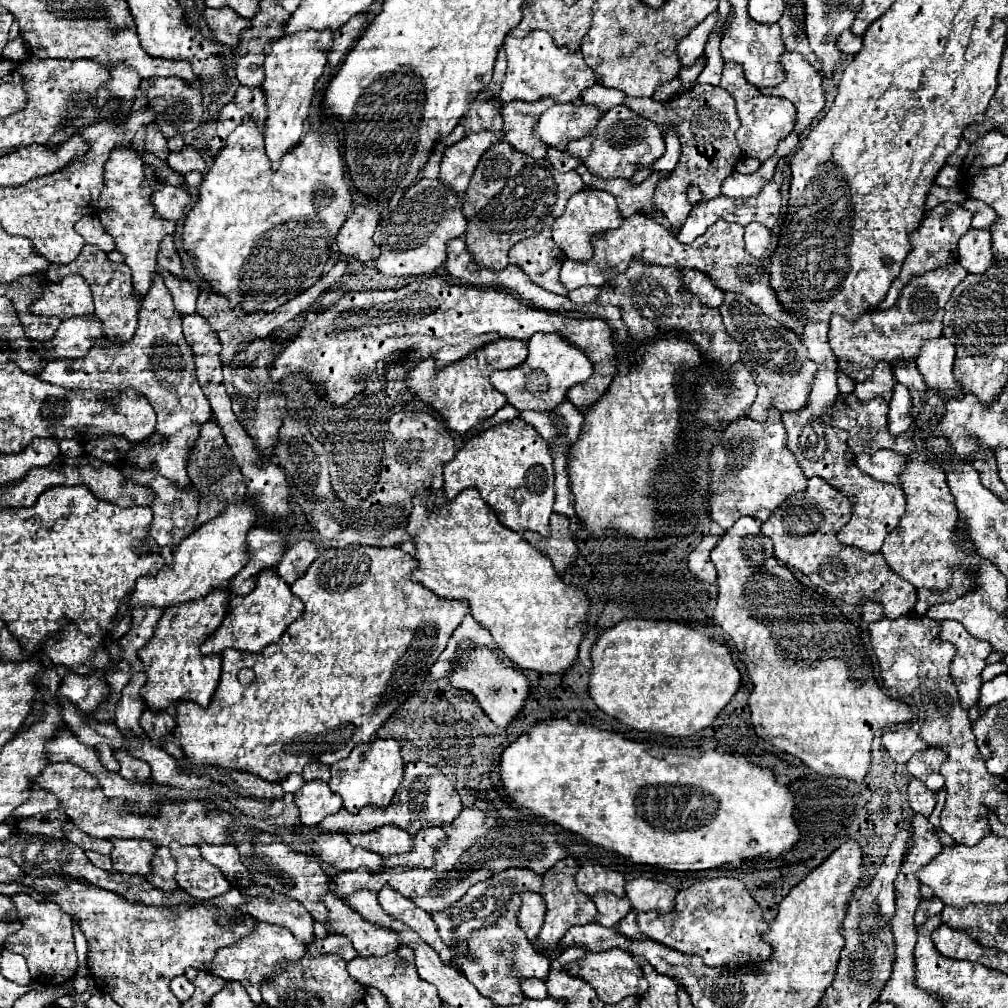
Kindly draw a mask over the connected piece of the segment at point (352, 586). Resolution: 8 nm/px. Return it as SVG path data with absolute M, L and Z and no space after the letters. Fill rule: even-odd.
M339 544L333 550L319 550L321 554L315 558L315 562L309 566L309 570L303 574L303 578L295 580L291 584L291 592L301 598L301 602L305 604L305 616L299 616L299 620L295 620L285 634L281 636L279 642L267 646L263 652L259 654L251 654L251 652L239 652L239 650L225 650L223 652L223 670L221 670L221 678L217 684L217 690L211 698L211 704L201 708L199 704L181 700L177 702L177 726L173 730L173 740L181 746L185 760L189 762L189 766L221 766L221 768L233 768L233 770L241 770L241 772L251 772L267 782L281 782L287 778L287 774L297 772L301 774L305 764L309 762L323 762L327 766L339 762L341 758L347 758L347 754L351 754L351 750L363 742L371 742L371 734L375 734L385 720L413 694L421 688L421 684L425 682L429 668L435 664L435 660L439 658L439 654L443 652L443 640L449 640L453 630L461 624L461 620L467 614L469 604L463 600L449 600L449 598L441 598L437 594L433 594L431 590L427 590L425 586L417 584L411 580L411 574L417 568L417 560L413 556L409 556L407 552L399 550L399 548L383 548L383 550L373 550L367 546L351 546L351 544ZM241 668L251 668L255 672L255 680L249 686L243 686L237 680L237 672Z

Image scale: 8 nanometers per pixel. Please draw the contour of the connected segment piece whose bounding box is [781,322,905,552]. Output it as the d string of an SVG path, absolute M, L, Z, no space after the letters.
M805 322L803 334L799 340L805 342L809 358L817 362L817 372L809 390L807 406L799 412L787 412L781 416L787 428L787 446L795 454L805 476L823 476L837 490L847 492L853 498L851 520L839 530L839 542L857 546L865 552L879 552L885 536L899 524L899 518L905 514L905 494L899 486L873 480L869 474L863 474L857 466L847 466L847 432L831 426L831 406L837 402L837 358L827 342L829 322Z

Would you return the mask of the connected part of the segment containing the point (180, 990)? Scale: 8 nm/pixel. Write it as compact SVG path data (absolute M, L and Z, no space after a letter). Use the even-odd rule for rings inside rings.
M177 976L173 982L171 982L171 992L181 1000L189 1000L193 996L193 984L185 978L185 976Z

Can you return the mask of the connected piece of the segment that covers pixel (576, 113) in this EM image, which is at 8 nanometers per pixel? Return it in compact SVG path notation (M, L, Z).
M553 104L541 114L535 126L535 136L557 150L565 150L567 142L587 136L601 116L603 112L591 104Z

